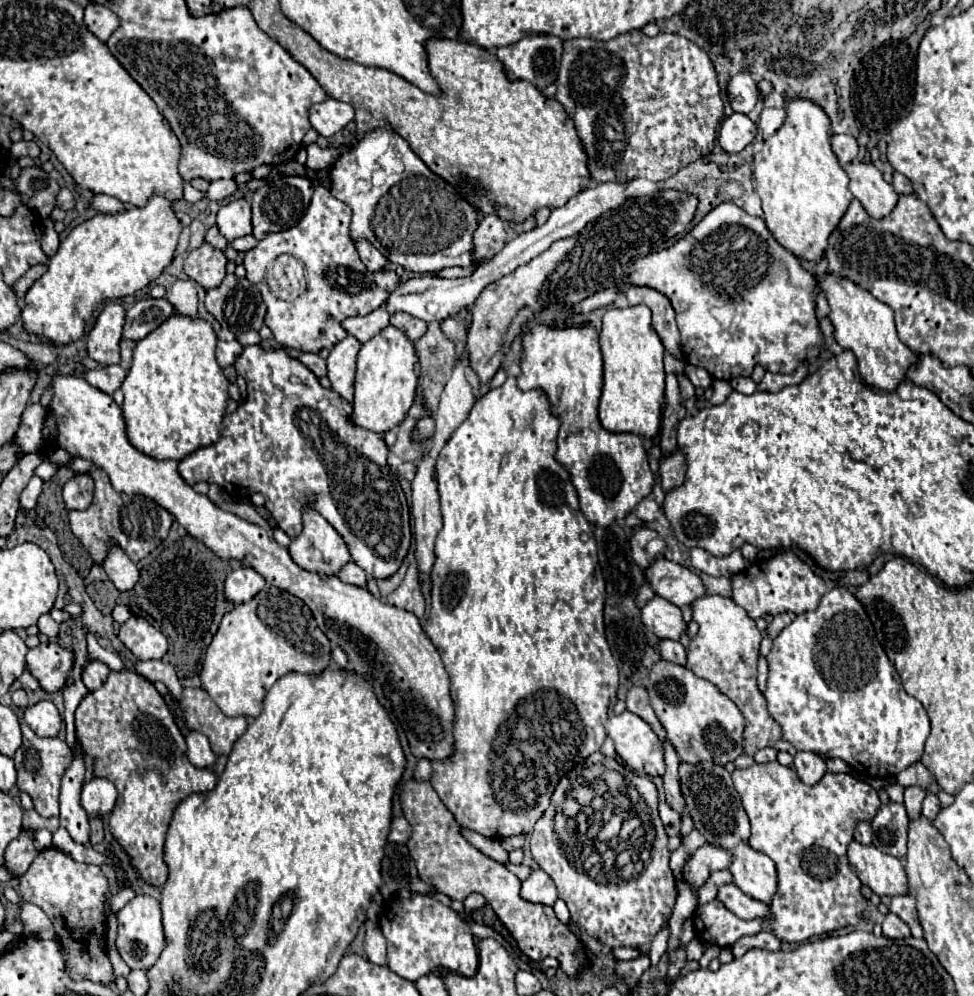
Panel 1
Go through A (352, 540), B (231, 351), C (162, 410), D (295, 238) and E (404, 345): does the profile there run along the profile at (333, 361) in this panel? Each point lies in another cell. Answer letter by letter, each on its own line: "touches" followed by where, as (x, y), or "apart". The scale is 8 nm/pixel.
A: touches (339, 395)
B: apart
C: apart
D: touches (336, 343)
E: touches (355, 373)

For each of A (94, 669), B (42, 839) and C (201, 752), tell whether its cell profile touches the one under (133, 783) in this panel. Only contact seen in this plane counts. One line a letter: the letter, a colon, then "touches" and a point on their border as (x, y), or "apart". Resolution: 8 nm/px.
A: touches (101, 685)
B: apart
C: touches (189, 759)

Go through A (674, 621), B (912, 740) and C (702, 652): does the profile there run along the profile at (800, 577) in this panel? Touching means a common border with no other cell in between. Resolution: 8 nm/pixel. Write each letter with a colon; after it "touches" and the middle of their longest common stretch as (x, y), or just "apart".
A: apart
B: touches (819, 602)
C: touches (742, 608)

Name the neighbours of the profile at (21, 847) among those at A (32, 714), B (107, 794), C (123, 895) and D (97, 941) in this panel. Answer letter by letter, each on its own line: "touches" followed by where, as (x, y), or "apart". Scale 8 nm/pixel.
A: apart
B: apart
C: apart
D: touches (29, 865)

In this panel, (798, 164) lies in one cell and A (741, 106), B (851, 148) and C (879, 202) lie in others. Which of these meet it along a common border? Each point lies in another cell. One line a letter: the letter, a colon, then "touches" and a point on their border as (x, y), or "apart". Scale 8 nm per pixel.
A: apart
B: touches (834, 152)
C: touches (848, 181)

